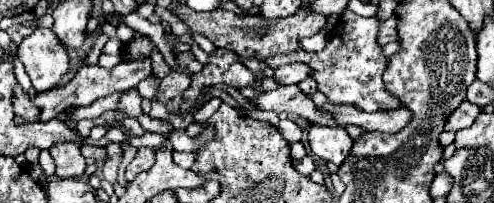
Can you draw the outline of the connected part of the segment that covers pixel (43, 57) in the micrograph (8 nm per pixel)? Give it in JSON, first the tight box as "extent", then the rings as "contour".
{"extent":[16,28,68,92],"contour":[[[38,28],[18,44],[16,56],[26,68],[36,92],[52,90],[68,72],[66,48],[50,28]]]}

